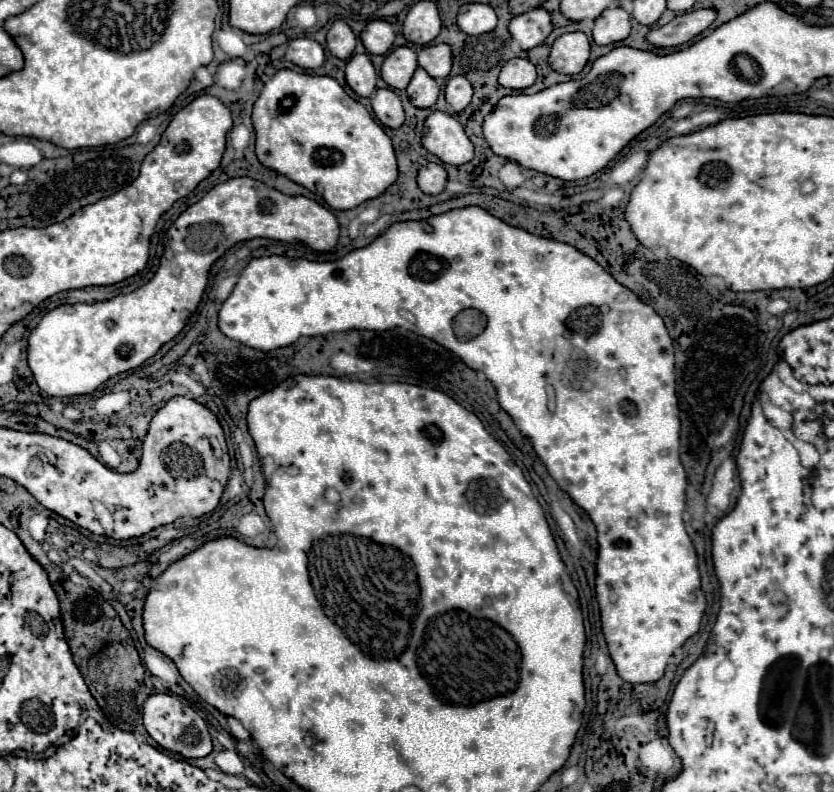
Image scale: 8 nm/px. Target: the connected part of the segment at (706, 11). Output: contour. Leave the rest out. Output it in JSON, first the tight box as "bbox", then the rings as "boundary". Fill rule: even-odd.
{"bbox":[646,8,716,48],"boundary":[[[702,8],[702,10],[692,10],[686,14],[676,16],[672,22],[668,22],[662,28],[654,28],[646,34],[646,40],[654,48],[670,48],[670,46],[680,46],[690,42],[694,36],[704,32],[716,18],[716,10],[712,8]]]}

